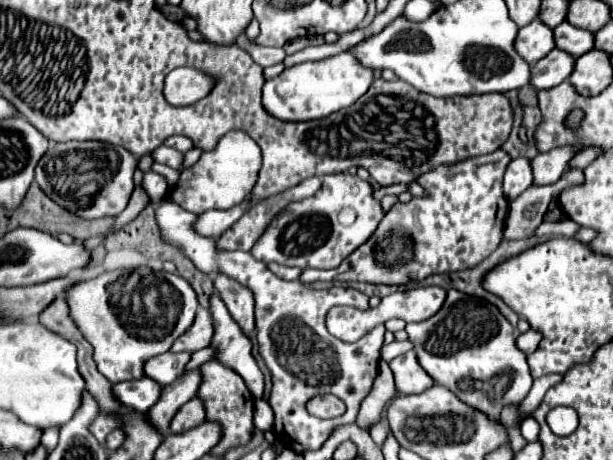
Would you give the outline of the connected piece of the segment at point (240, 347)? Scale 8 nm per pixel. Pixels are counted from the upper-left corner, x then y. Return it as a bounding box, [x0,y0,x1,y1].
[210,293,264,399]

